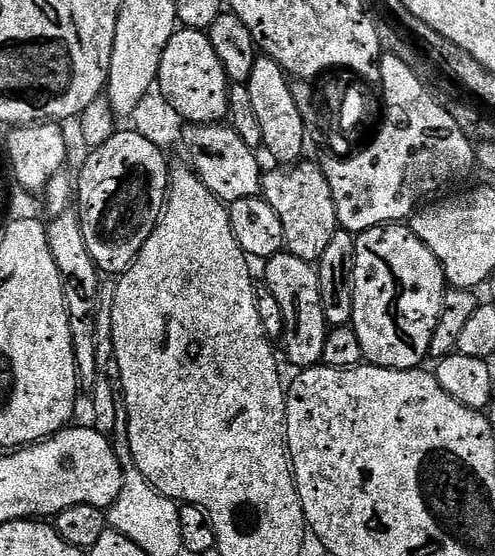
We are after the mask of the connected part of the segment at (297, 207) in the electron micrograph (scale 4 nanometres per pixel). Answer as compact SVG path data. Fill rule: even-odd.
M299 161L293 165L283 166L281 169L274 169L278 171L267 170L262 176L260 195L261 198L268 201L268 205L272 205L272 209L276 209L276 217L280 217L280 225L284 225L285 250L304 261L317 264L325 249L328 248L329 242L332 241L333 235L340 228L336 217L336 205L332 197L332 189L328 185L328 177L317 162L306 162Z

